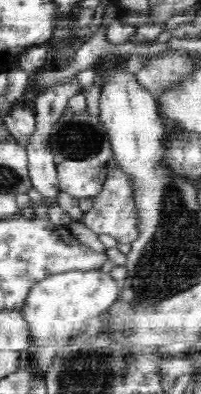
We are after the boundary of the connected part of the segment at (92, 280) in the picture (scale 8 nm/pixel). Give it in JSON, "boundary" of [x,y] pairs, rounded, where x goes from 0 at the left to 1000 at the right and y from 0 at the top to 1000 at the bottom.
{"boundary":[[[502,685],[328,688],[244,698],[174,718],[100,782],[119,810],[139,817],[154,855],[279,855],[279,860],[373,858],[398,830],[478,799],[517,799],[522,789],[587,759],[597,739],[577,711],[547,693]]]}

